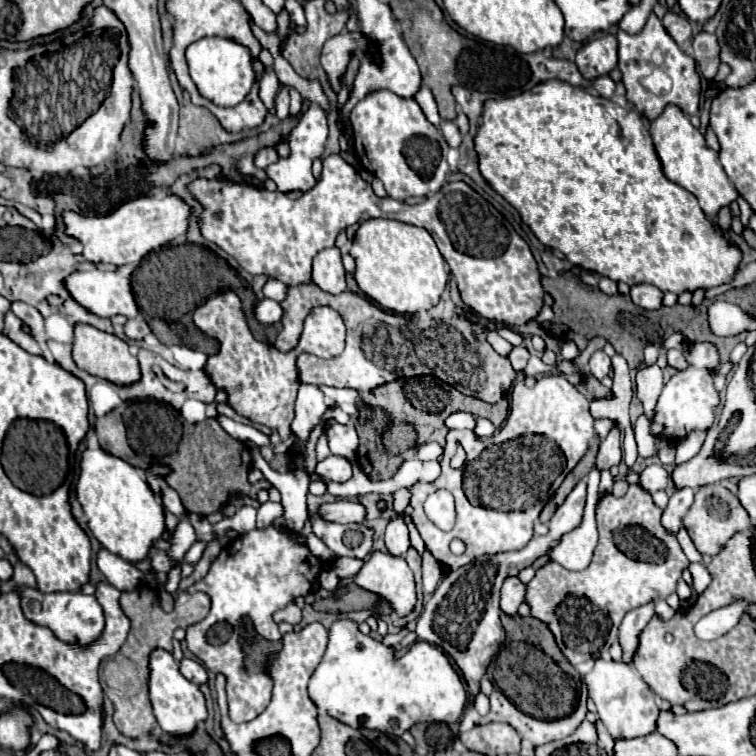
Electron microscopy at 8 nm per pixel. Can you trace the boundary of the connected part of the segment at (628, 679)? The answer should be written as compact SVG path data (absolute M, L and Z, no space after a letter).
M598 658L592 672L584 676L584 682L588 686L588 696L594 700L598 708L598 718L604 722L604 726L614 738L646 736L656 728L656 694L648 688L642 676L638 676L632 664Z

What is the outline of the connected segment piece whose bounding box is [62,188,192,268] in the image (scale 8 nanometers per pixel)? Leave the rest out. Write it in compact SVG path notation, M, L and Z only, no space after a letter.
M162 188L158 196L130 200L108 216L82 216L66 210L62 212L62 222L64 234L82 244L82 260L122 268L128 264L138 264L148 252L184 236L188 232L190 216L192 208L180 196L169 194L168 188Z

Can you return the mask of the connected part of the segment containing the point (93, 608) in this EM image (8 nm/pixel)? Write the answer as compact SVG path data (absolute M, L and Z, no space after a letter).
M22 588L22 598L24 598L24 608L28 606L28 600L36 600L40 604L40 612L32 612L26 608L26 618L50 628L60 640L64 642L78 642L78 644L90 644L94 642L104 628L104 614L94 596L86 596L82 592L50 592L42 594L40 590L32 588Z

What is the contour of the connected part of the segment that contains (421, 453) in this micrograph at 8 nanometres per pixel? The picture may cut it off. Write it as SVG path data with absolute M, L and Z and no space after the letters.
M432 442L432 444L422 444L422 446L418 448L418 458L420 458L420 460L434 460L434 458L438 458L442 453L443 448L440 448L436 442Z

